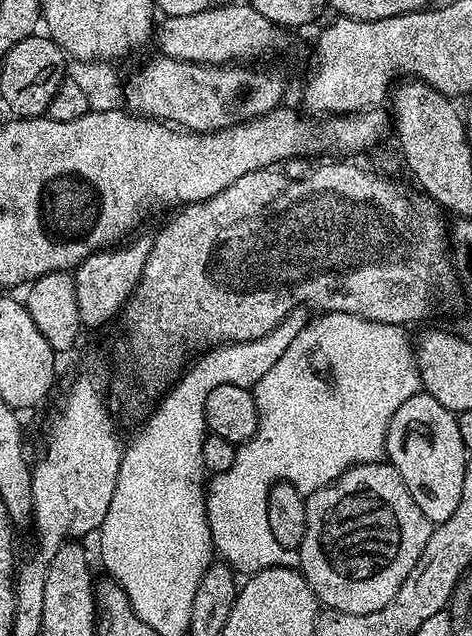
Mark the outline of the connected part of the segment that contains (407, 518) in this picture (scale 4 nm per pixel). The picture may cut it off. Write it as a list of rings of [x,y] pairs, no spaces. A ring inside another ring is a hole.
[[[382,460],[370,461],[364,465],[355,465],[352,469],[347,469],[336,481],[330,481],[325,487],[321,487],[316,493],[307,497],[307,526],[305,527],[305,539],[298,547],[299,550],[299,569],[304,579],[309,583],[309,587],[315,592],[315,598],[319,600],[320,606],[337,613],[348,613],[349,615],[369,615],[373,611],[381,611],[397,595],[401,583],[413,571],[417,559],[421,559],[421,551],[425,551],[425,543],[429,543],[429,535],[432,531],[432,524],[417,507],[413,495],[409,495],[409,487],[401,479],[399,472],[394,469],[390,463],[384,463]]]

